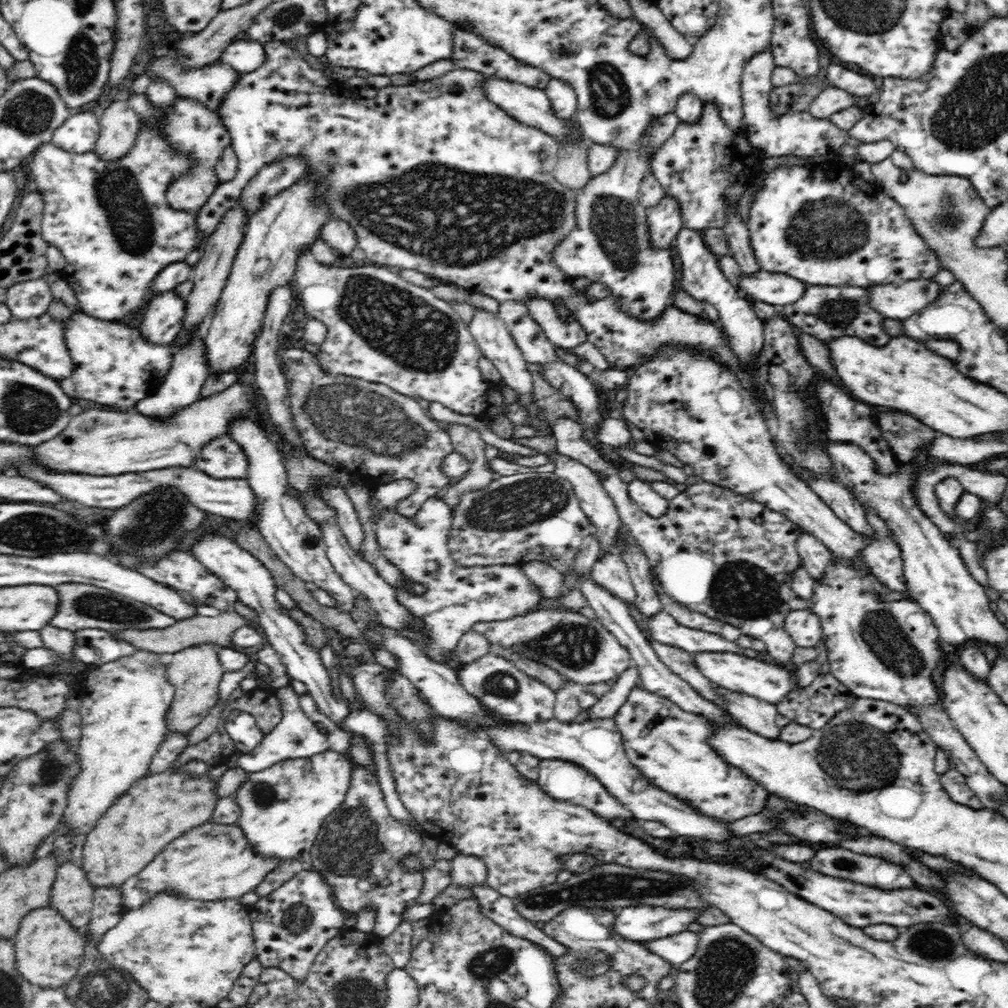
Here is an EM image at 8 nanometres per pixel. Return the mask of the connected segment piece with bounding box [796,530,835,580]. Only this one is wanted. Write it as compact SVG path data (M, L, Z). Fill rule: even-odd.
M800 530L796 550L801 559L801 567L808 571L814 580L822 580L824 572L835 562L830 550L805 530Z

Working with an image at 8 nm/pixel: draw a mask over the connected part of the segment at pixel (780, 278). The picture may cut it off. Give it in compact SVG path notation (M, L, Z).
M758 272L741 274L736 286L749 299L780 307L798 300L804 292L804 284L784 273Z

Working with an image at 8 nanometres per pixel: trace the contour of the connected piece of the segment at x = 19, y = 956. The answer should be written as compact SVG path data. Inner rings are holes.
M50 908L32 910L23 918L13 938L16 969L34 988L60 988L66 986L78 973L83 962L85 941L58 911Z

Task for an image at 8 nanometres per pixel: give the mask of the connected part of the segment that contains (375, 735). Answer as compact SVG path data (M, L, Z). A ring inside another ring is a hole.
M364 708L350 712L342 720L342 727L347 732L365 735L377 748L384 749L389 743L389 724L381 716Z

